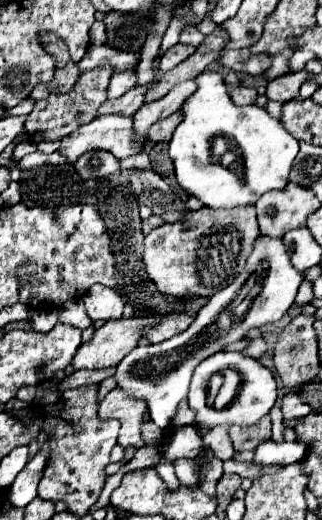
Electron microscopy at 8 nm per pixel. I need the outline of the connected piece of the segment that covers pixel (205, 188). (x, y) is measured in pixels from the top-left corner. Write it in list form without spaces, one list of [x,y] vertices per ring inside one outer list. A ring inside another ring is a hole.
[[[202,72],[198,78],[198,90],[180,108],[184,120],[178,124],[172,142],[170,158],[174,162],[176,180],[188,196],[196,196],[210,208],[234,208],[256,204],[256,200],[268,190],[284,190],[292,162],[298,154],[298,140],[288,134],[284,124],[272,118],[260,106],[236,106],[224,86],[222,74]],[[216,136],[230,138],[238,144],[242,154],[242,172],[234,172],[222,164],[210,160],[212,142]]]

